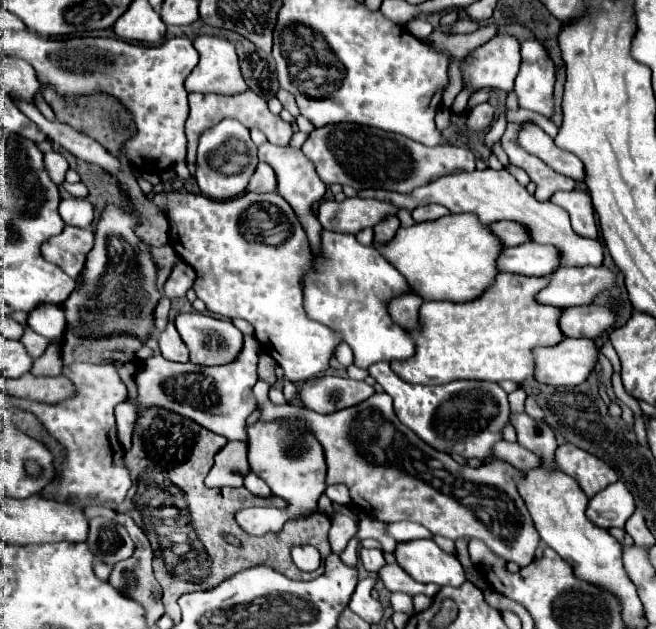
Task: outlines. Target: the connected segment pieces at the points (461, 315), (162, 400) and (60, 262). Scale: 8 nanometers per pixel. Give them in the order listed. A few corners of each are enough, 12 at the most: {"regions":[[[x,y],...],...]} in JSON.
{"regions":[[[548,277],[424,301],[408,383],[522,383],[564,339]],[[258,343],[228,365],[166,361],[136,373],[138,405],[246,441],[256,409]],[[80,227],[42,245],[42,255],[70,277],[84,269],[94,233]]]}

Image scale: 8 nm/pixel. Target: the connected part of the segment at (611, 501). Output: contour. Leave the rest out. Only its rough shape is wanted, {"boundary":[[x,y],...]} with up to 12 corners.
{"boundary":[[622,481],[596,493],[586,517],[602,527],[624,527],[634,497]]}

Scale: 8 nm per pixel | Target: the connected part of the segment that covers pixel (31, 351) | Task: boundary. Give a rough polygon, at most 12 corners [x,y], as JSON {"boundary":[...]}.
{"boundary":[[26,327],[20,339],[30,357],[40,357],[48,339]]}

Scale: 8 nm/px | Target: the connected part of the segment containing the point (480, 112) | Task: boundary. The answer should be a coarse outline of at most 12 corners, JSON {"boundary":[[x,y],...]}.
{"boundary":[[482,103],[470,109],[466,127],[484,131],[494,121],[494,107]]}

